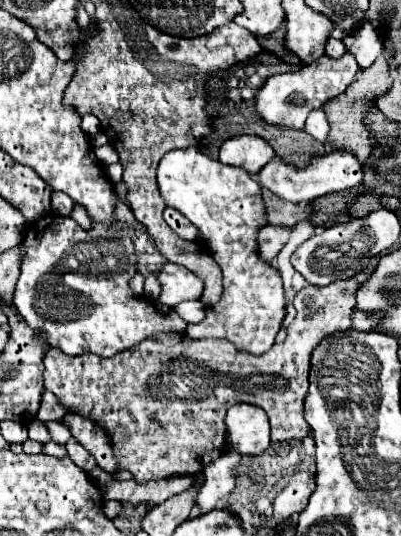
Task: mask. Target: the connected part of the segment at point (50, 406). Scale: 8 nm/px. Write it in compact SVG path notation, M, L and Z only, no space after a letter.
M43 392L43 402L41 402L41 406L39 406L39 412L37 412L37 418L41 420L41 422L47 422L47 420L61 420L63 416L67 414L67 410L59 404L59 400L51 394L51 392Z

